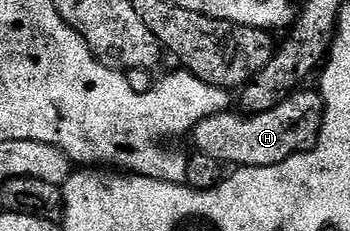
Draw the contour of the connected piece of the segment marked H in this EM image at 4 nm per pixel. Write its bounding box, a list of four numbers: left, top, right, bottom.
[193,89,323,168]

